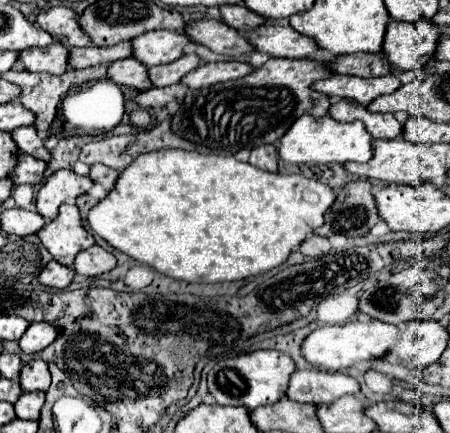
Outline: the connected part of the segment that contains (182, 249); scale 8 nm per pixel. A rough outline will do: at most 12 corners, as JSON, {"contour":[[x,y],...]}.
{"contour":[[138,156],[88,226],[174,280],[244,280],[328,186],[234,156]]}

